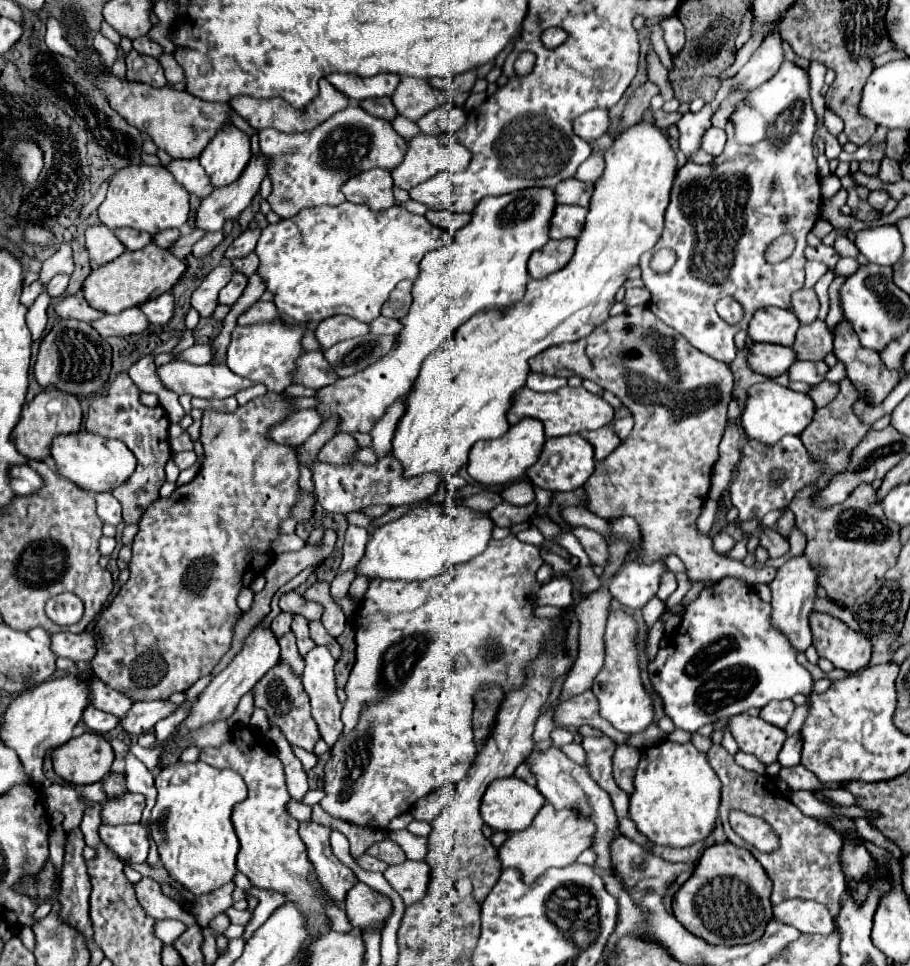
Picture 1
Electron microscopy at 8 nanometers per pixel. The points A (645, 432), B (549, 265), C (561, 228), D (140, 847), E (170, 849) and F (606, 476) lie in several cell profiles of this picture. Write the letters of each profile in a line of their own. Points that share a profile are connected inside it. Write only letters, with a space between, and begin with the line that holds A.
A F
B
C
D
E

